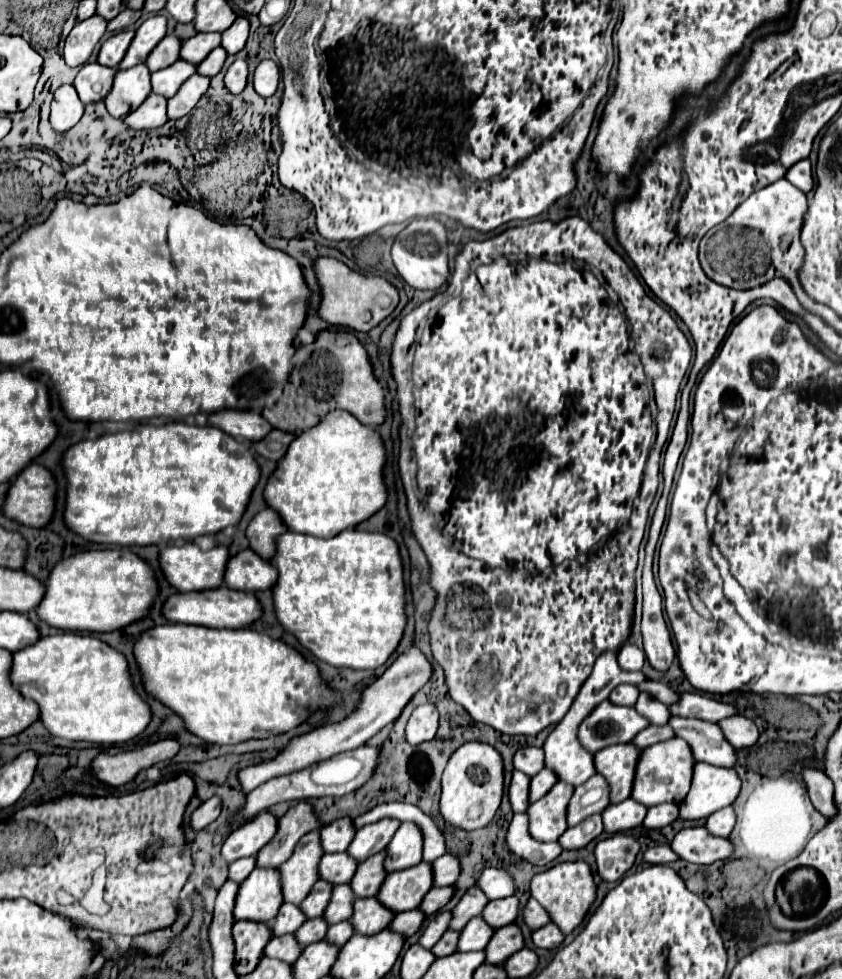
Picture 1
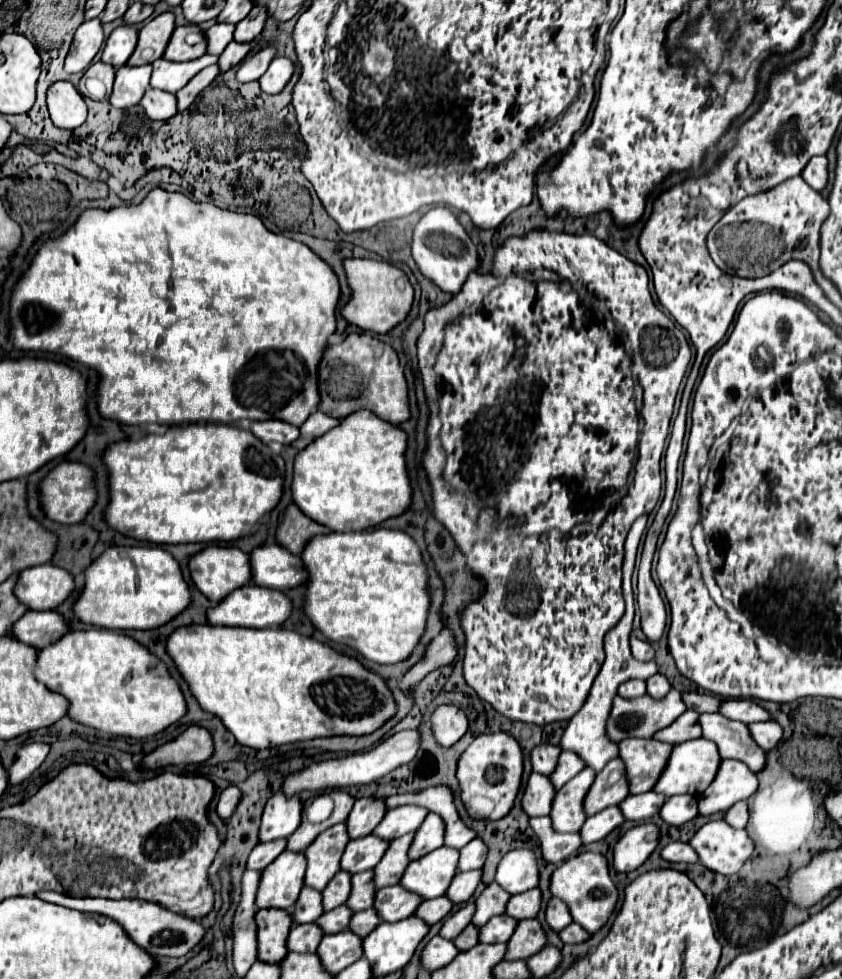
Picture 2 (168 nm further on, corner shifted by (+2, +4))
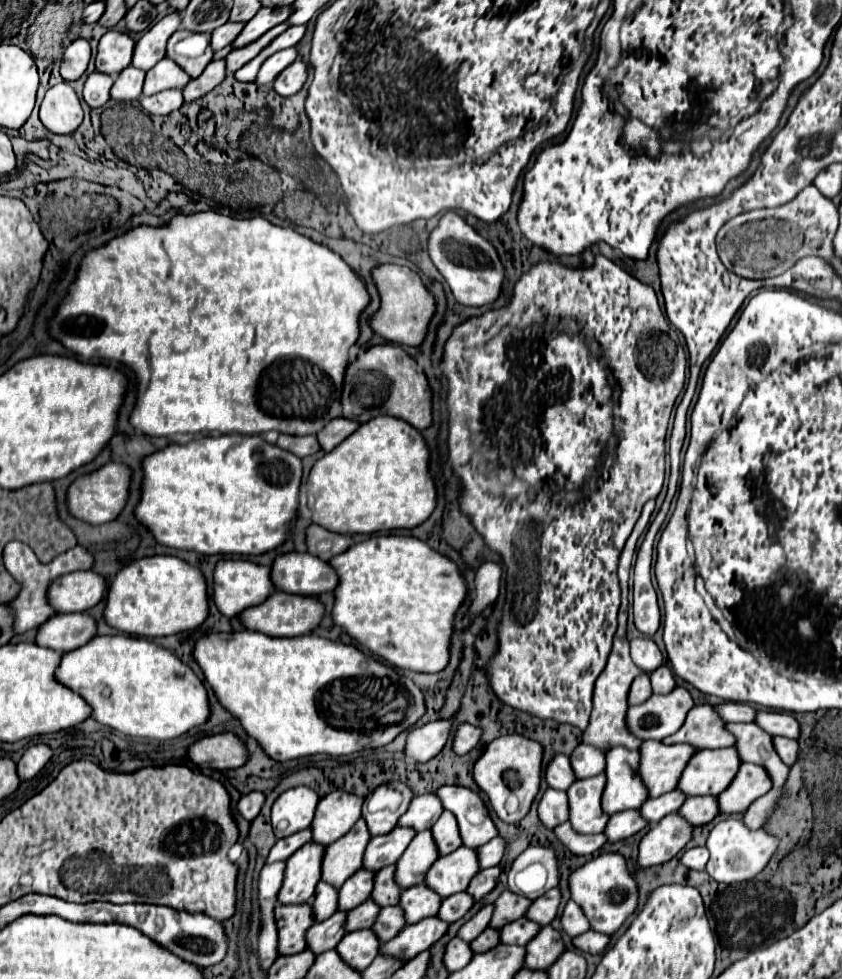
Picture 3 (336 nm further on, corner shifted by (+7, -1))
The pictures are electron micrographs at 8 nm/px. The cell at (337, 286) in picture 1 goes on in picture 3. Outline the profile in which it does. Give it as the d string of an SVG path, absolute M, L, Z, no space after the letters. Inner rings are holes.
M381 265L373 271L373 279L381 293L381 309L371 319L375 333L399 345L421 345L425 341L429 321L435 315L435 297L423 285L419 273L403 265Z

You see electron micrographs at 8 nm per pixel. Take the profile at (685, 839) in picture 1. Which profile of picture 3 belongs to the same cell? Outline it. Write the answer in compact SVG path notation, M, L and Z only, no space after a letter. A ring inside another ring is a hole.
M727 819L727 821L721 821L719 825L715 825L715 829L709 833L707 849L711 853L711 859L707 863L707 873L715 881L729 885L735 881L749 881L755 875L759 875L769 865L773 855L777 853L779 839L763 829L753 831L753 829L745 827L745 823L741 819Z

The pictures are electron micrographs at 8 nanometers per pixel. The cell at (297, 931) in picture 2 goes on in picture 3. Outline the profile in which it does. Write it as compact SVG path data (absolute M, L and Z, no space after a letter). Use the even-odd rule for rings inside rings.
M337 911L335 915L331 915L325 921L315 923L307 933L307 945L311 951L321 953L327 949L335 949L337 943L345 937L345 911Z

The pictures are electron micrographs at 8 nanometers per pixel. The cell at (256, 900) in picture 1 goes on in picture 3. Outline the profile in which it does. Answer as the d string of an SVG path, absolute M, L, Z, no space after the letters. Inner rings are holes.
M309 841L287 859L285 881L279 891L279 903L301 905L313 897L315 885L321 881L323 853L325 853L325 845Z

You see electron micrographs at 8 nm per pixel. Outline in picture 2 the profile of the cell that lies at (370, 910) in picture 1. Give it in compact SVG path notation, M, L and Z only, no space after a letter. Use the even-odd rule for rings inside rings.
M388 886L380 888L374 894L374 910L384 922L398 922L414 914L418 904L422 902L420 896L410 894L408 890L400 886Z

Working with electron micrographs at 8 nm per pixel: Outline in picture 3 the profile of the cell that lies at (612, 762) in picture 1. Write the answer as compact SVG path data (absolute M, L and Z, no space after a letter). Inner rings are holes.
M645 741L641 745L641 777L651 793L651 797L659 797L677 787L677 779L681 779L681 771L689 757L693 757L699 749L693 745L677 743L665 745L661 741Z

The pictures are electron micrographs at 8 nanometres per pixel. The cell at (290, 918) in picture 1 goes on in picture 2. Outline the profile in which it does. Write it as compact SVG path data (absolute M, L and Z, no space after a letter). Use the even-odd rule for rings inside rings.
M302 888L298 902L292 910L292 918L294 924L304 924L304 922L314 922L320 914L322 914L322 906L320 906L320 892L314 888Z

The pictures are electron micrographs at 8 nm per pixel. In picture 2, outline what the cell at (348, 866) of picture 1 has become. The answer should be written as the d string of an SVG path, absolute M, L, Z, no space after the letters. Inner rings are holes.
M364 836L364 838L350 840L342 854L340 868L350 874L372 870L380 862L386 848L388 848L388 842L376 836Z

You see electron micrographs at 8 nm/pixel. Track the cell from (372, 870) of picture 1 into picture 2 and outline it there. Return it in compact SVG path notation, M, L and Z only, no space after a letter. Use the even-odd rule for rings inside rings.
M404 834L390 842L390 850L386 850L386 854L382 856L382 862L378 862L378 866L374 866L374 886L376 888L398 884L404 868L410 862L406 852L412 842L412 836L414 834Z

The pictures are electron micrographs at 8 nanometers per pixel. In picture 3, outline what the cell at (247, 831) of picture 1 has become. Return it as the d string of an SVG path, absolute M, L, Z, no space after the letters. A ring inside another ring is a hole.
M293 787L279 795L271 809L271 825L275 835L289 837L297 831L303 831L313 821L319 795L309 787Z

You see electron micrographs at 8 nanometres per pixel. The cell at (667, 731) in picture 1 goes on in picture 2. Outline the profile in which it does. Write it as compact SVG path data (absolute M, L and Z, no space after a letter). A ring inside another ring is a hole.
M686 710L680 718L672 722L672 726L666 726L658 730L658 734L654 734L656 740L666 742L666 744L680 744L680 742L694 740L700 736L702 736L702 730L698 726L698 712L694 710Z

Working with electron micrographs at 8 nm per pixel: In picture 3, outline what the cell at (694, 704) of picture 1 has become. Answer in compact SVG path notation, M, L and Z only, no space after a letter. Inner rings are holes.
M759 711L755 723L771 735L781 735L789 739L799 739L801 727L791 713L777 713L777 711Z

